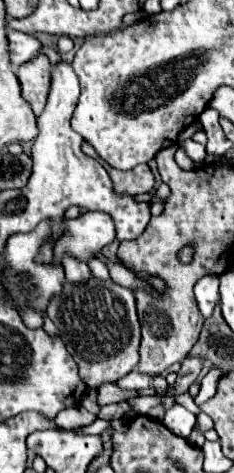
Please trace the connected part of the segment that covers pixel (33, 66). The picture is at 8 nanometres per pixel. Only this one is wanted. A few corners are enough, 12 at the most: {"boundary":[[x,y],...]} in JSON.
{"boundary":[[46,54],[16,68],[36,116],[48,100],[52,64]]}

